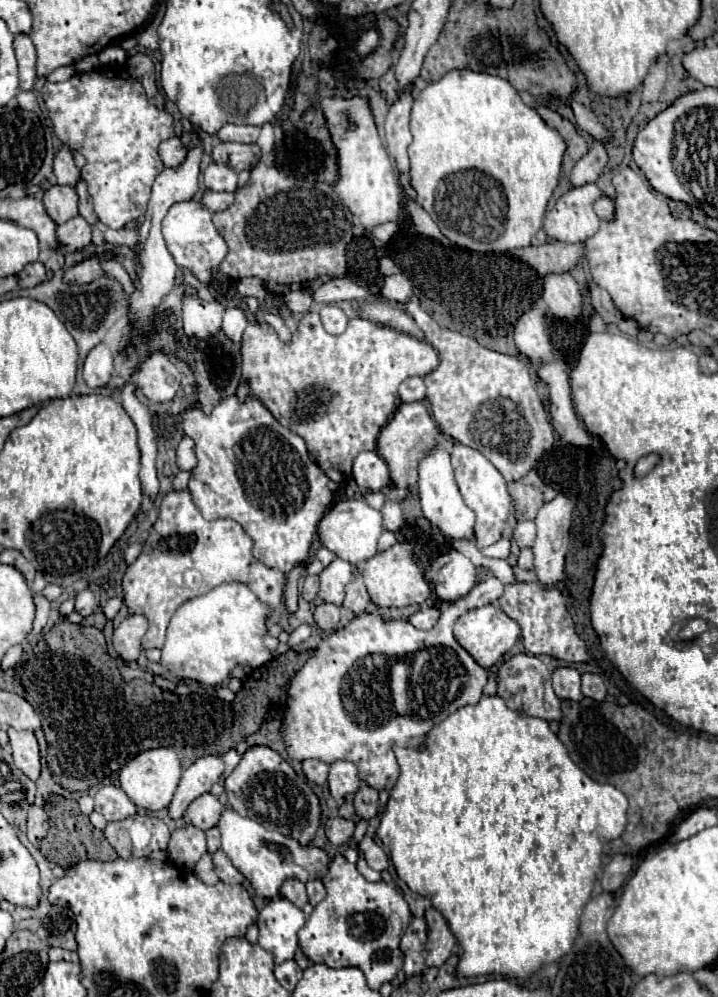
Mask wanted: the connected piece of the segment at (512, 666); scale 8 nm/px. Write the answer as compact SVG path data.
M516 653L510 659L506 659L498 669L498 693L506 705L514 711L522 711L528 717L540 717L544 721L560 721L562 711L560 711L560 699L556 697L552 683L550 683L550 669L534 655L526 653Z

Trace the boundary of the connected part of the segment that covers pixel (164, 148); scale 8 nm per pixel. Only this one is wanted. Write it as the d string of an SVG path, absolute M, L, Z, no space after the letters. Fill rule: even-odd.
M170 137L164 143L160 143L158 153L160 153L160 159L162 159L164 167L176 167L176 165L180 165L184 161L186 147L178 137Z

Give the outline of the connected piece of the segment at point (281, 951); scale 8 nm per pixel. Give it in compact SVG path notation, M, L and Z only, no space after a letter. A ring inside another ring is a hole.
M284 897L272 899L258 913L258 945L274 955L274 963L294 957L298 949L298 931L304 927L304 913Z

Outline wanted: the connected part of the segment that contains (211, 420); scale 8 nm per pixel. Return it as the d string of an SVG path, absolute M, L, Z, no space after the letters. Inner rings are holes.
M238 395L224 397L208 415L202 411L200 403L194 401L186 407L182 417L184 433L196 443L198 465L192 469L188 491L192 489L192 501L202 517L234 519L254 541L254 559L272 569L288 573L296 563L306 561L318 523L332 505L334 493L328 489L330 479L308 455L304 439L282 427L254 395L248 395L246 399L240 399Z

